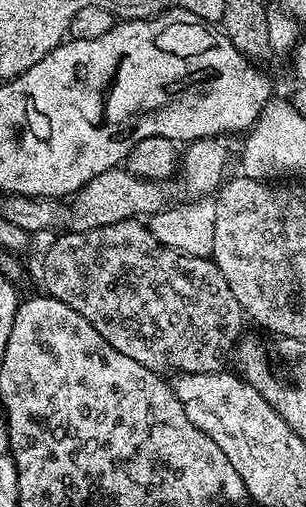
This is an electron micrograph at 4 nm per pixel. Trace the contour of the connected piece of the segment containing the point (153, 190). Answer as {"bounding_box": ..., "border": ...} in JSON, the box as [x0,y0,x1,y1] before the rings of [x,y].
{"bounding_box":[67,167,165,231],"border":[[[112,167],[106,173],[98,173],[98,177],[82,185],[82,189],[71,196],[67,226],[73,231],[85,231],[98,229],[102,225],[114,225],[127,219],[151,217],[161,210],[165,202],[160,187],[159,182],[132,175],[127,169]]]}

